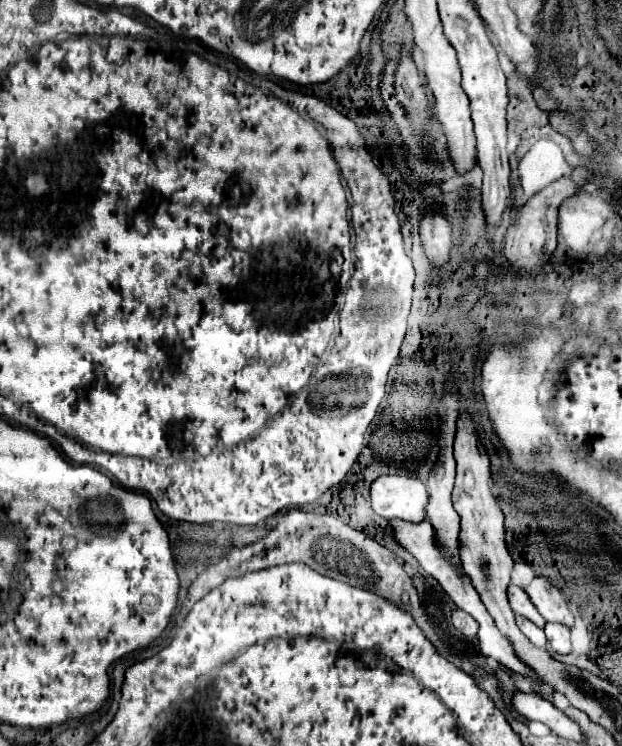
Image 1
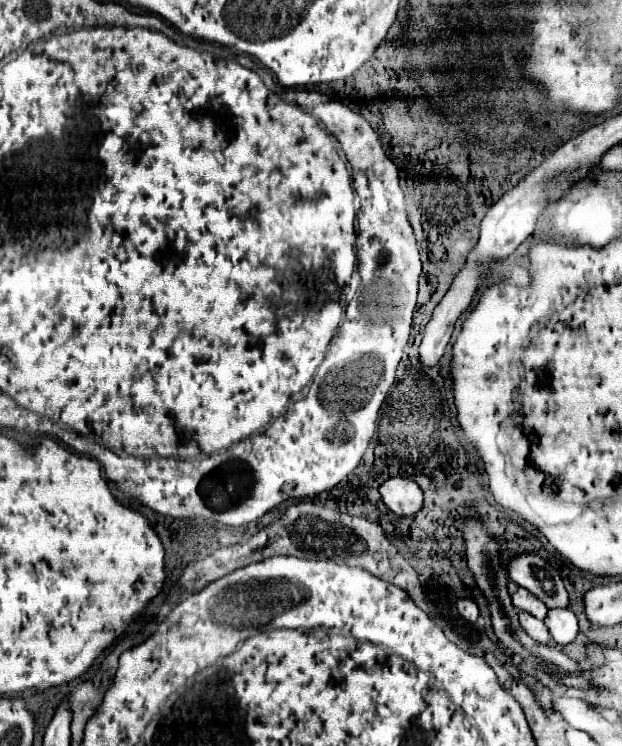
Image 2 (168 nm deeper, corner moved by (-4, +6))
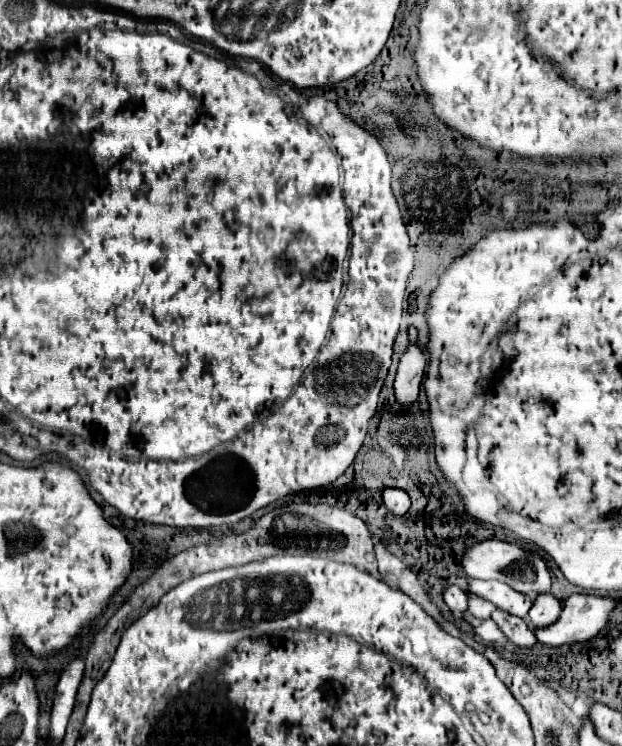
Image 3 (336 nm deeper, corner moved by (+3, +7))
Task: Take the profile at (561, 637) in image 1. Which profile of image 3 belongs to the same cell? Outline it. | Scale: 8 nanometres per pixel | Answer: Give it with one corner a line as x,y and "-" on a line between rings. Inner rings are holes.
538,594
534,600
534,606
530,608
528,622
534,628
546,628
558,620
560,612
562,612
562,606
552,594

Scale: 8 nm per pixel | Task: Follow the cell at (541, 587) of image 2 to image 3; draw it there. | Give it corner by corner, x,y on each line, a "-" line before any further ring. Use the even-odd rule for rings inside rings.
484,540
478,542
476,546
472,546
466,556
464,556
464,570
470,578
480,578
480,580
500,580
504,584
508,584
510,588
524,592
524,594
540,594
540,592
550,592
552,580
550,580
550,572
546,562
536,556
530,554
528,550
510,544
510,542
502,542
502,540

